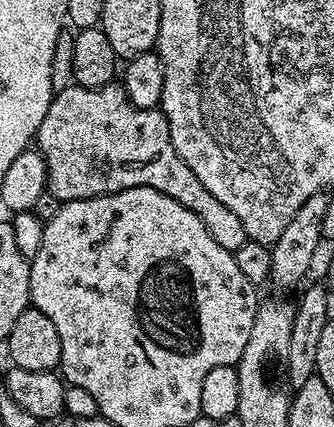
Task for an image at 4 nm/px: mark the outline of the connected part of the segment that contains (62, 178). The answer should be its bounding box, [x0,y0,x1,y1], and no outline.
[35,82,247,252]

